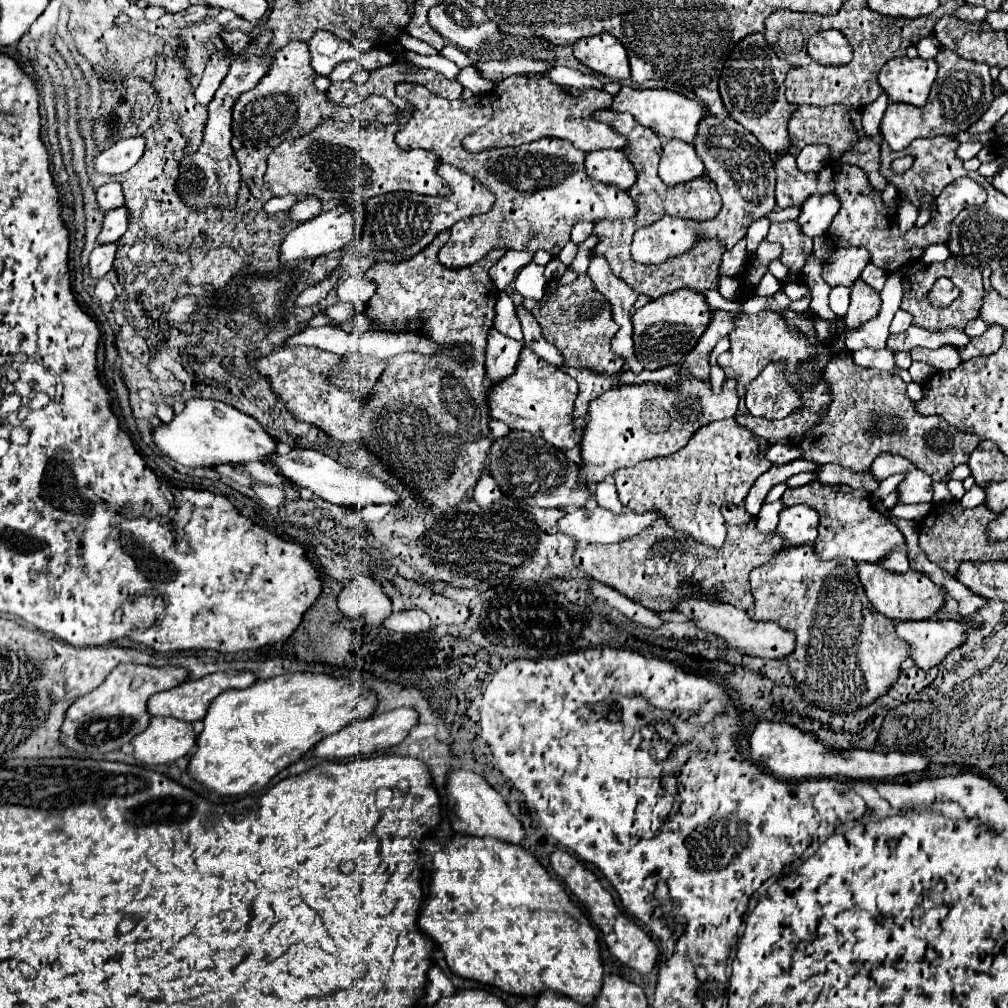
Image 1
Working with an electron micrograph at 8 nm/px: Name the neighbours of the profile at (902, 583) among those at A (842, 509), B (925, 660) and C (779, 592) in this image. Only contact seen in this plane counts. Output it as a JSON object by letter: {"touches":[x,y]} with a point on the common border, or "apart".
{"A":{"touches":[868,562]},"B":{"touches":[914,620]},"C":{"touches":[868,599]}}

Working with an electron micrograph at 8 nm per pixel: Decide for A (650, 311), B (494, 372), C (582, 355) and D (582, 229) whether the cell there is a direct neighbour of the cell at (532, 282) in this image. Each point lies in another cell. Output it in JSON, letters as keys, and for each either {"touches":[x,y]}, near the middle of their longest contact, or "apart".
{"A":"apart","B":"apart","C":{"touches":[532,299]},"D":"apart"}

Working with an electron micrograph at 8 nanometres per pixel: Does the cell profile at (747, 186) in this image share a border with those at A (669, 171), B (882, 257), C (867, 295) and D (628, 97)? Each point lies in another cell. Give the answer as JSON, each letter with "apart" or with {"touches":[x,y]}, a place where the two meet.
{"A":{"touches":[699,157]},"B":{"touches":[775,181]},"C":"apart","D":{"touches":[697,126]}}

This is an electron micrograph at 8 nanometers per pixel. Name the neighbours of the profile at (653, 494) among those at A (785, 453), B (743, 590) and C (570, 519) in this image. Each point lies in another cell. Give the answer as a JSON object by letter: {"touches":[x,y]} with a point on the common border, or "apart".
{"A":{"touches":[766,456]},"B":{"touches":[697,542]},"C":{"touches":[638,512]}}

